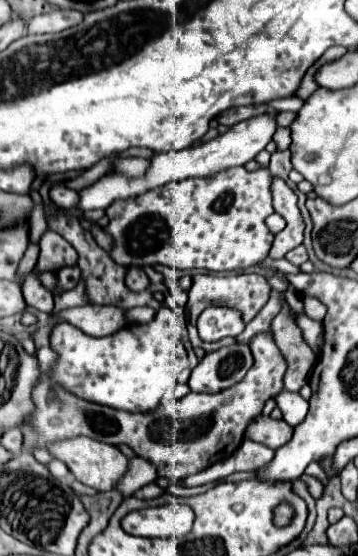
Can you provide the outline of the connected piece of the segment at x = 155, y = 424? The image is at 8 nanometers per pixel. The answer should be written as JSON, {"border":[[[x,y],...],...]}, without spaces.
{"border":[[[271,333],[255,335],[251,341],[253,367],[247,371],[245,379],[225,389],[221,393],[189,393],[183,399],[175,399],[167,405],[159,405],[147,413],[127,413],[103,405],[83,401],[65,389],[59,389],[47,377],[47,365],[51,365],[57,355],[43,347],[37,351],[41,363],[41,383],[35,387],[33,401],[35,413],[23,429],[25,449],[41,447],[53,439],[69,439],[73,435],[97,435],[97,439],[107,439],[109,443],[125,443],[135,455],[147,459],[157,467],[161,477],[167,477],[171,483],[179,483],[189,475],[205,471],[209,465],[227,459],[243,443],[243,435],[251,419],[255,419],[267,399],[277,395],[283,389],[283,375],[287,371],[285,359],[273,343]]]}

